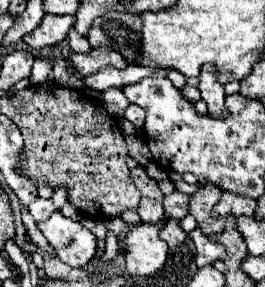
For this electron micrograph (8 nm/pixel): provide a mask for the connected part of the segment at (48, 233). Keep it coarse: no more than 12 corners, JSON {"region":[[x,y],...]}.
{"region":[[55,211],[39,229],[55,255],[85,267],[97,237]]}

